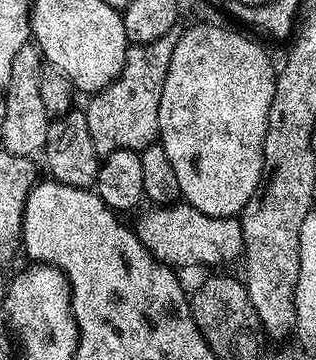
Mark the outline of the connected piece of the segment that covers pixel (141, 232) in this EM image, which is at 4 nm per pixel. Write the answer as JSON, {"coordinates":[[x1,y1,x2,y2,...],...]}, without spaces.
{"coordinates":[[176,203,170,207,151,207,148,213,139,217,139,222,134,222,135,233,141,243,163,265,180,267,179,265,227,265,244,256,243,227,234,217,214,217,197,211,197,207,186,203]]}

